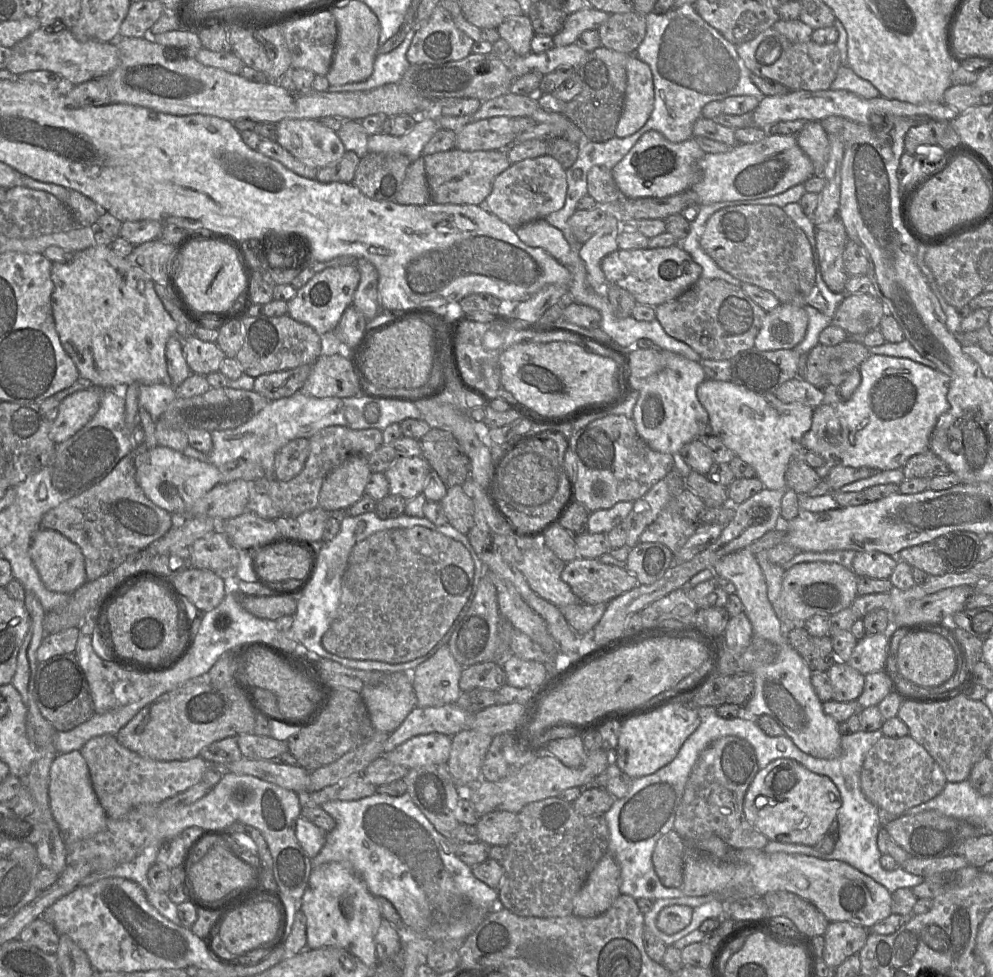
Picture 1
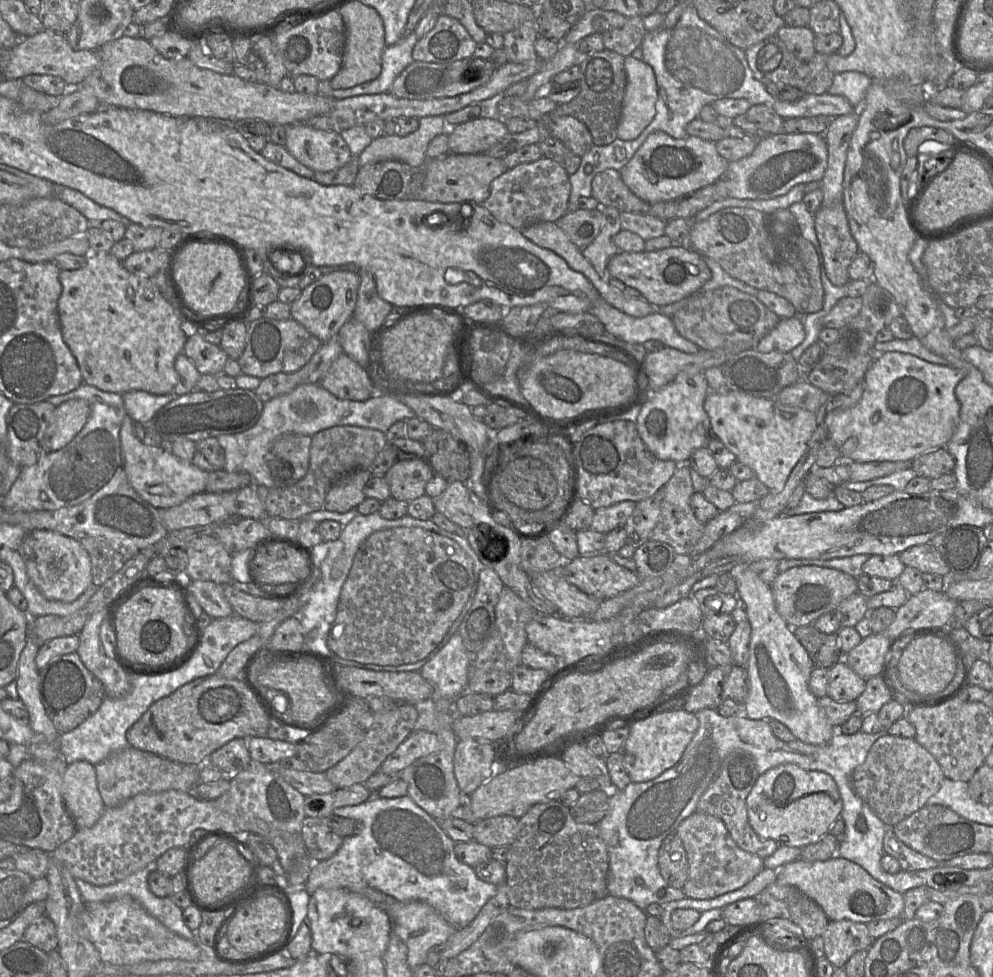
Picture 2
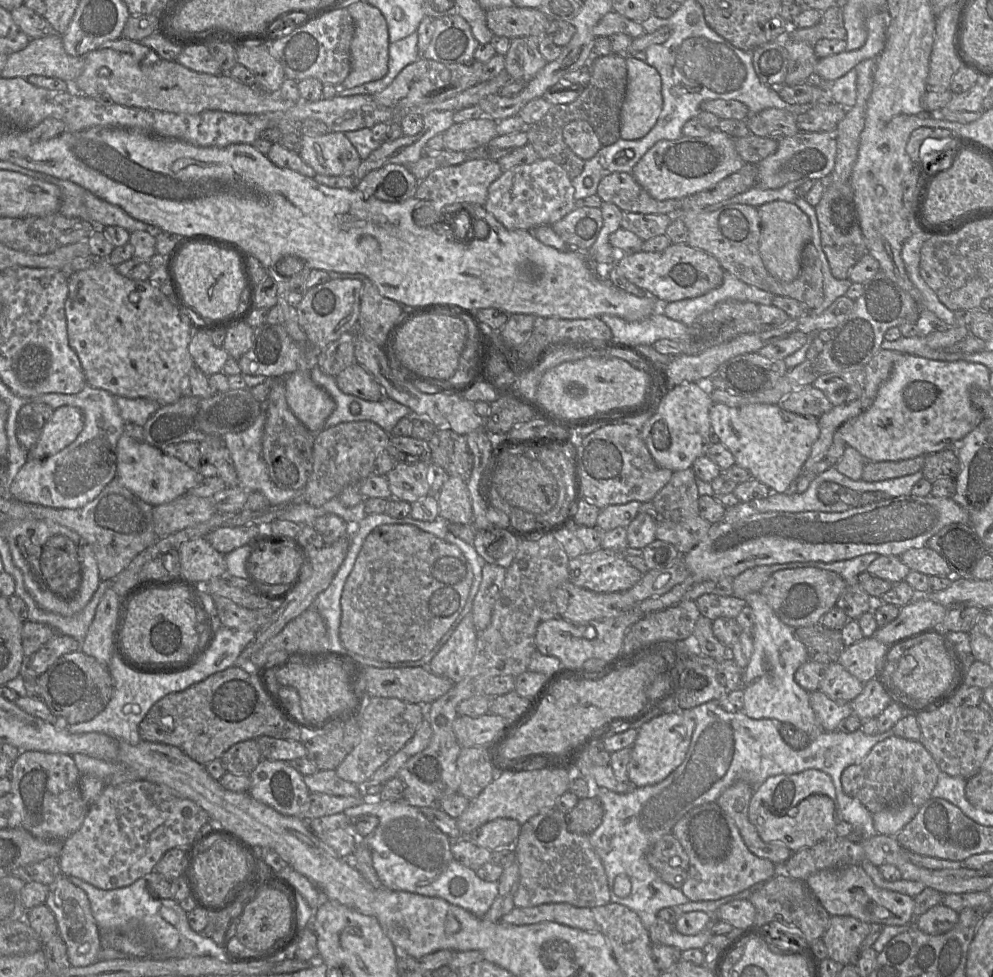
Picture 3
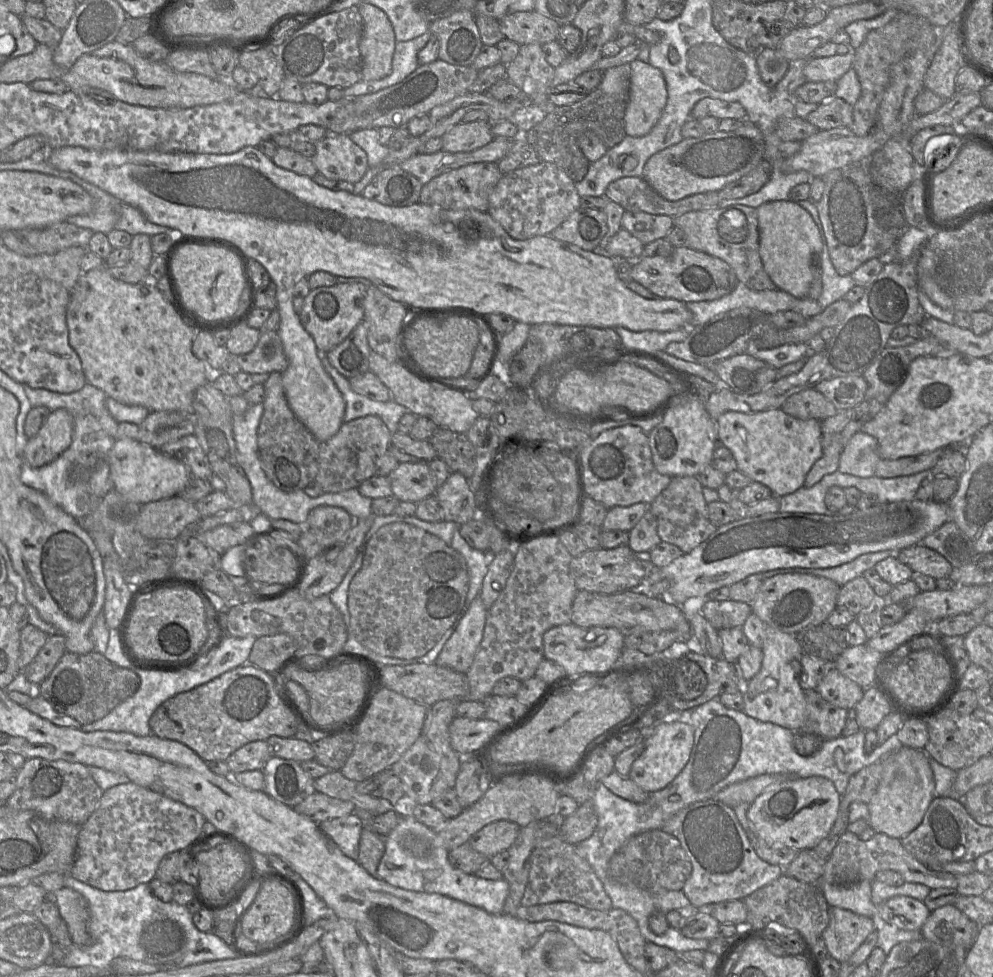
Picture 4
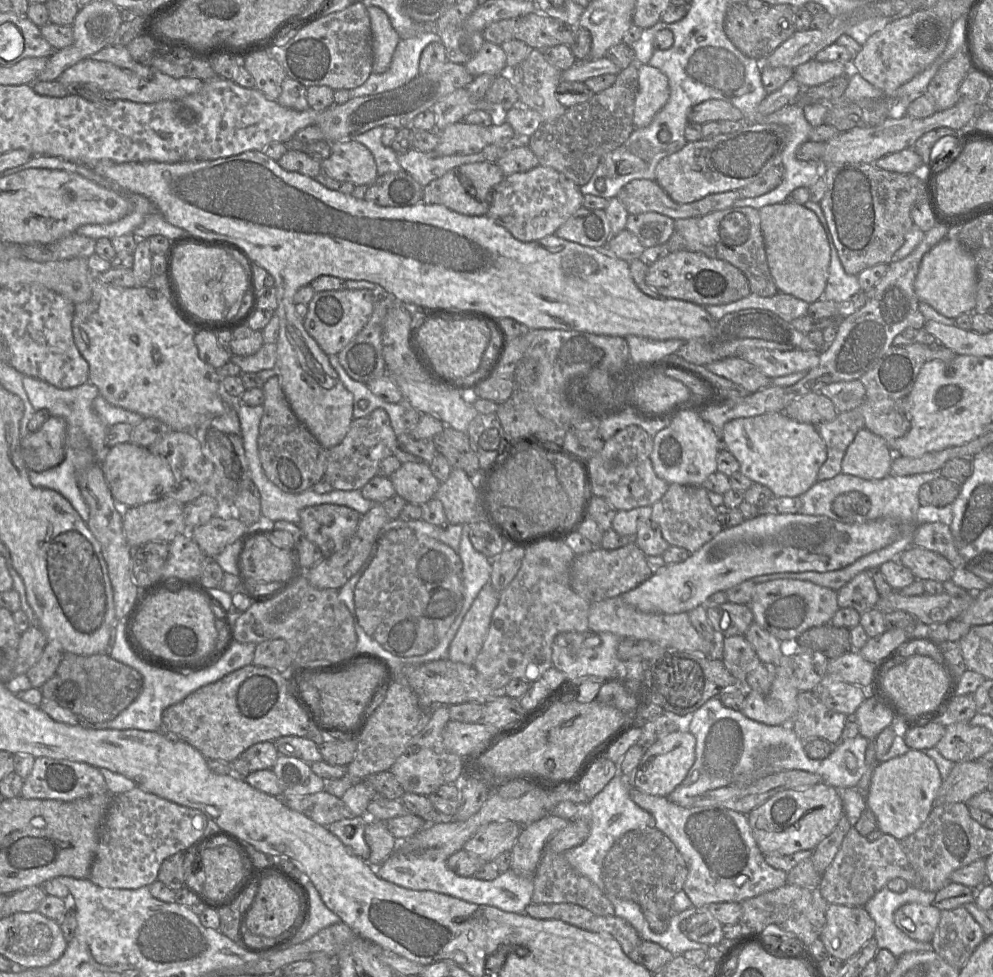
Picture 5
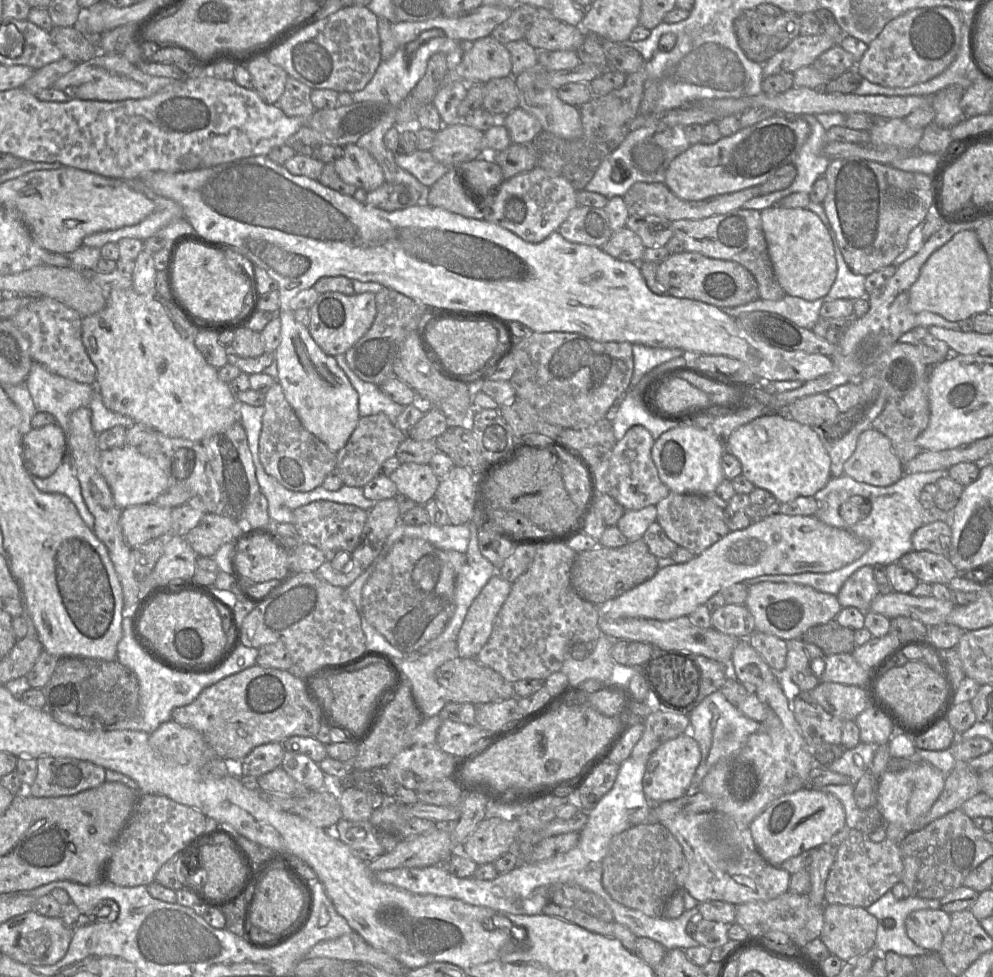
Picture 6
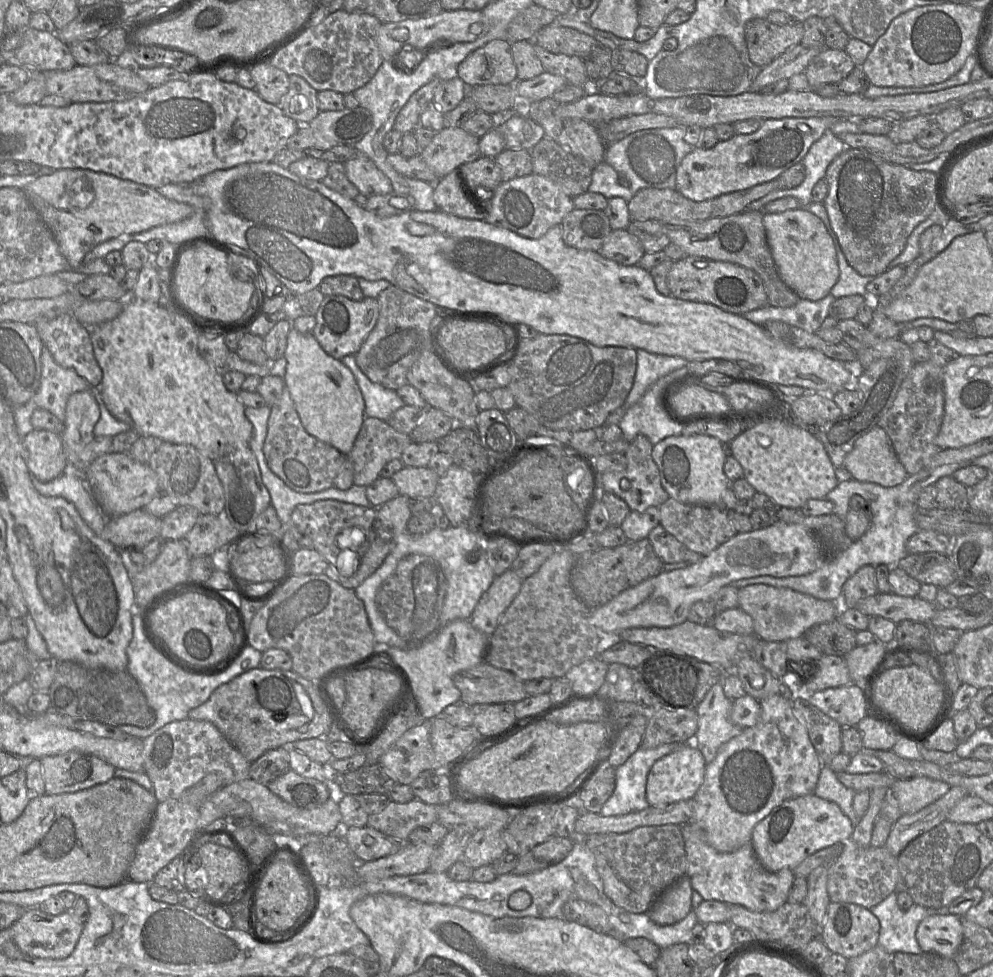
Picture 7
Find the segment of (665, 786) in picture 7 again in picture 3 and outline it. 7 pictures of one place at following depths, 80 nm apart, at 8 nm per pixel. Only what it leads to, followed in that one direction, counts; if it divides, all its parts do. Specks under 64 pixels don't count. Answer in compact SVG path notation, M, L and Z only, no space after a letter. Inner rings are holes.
M683 712L660 715L639 726L628 763L630 783L636 788L652 786L668 777L684 761L694 730L694 719Z

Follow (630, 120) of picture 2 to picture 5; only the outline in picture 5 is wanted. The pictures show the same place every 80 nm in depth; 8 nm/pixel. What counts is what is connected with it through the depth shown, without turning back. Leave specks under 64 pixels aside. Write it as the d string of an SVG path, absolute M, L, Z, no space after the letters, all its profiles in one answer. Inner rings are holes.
M648 64L638 66L639 86L635 100L633 124L635 128L647 127L669 99L668 78L659 69Z

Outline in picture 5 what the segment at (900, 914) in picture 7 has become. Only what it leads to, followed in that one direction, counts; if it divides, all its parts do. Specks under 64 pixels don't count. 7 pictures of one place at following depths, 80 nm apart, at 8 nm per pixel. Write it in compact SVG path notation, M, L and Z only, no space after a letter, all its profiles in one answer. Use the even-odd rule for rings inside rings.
M909 886L902 893L895 893L887 887L878 891L864 906L875 921L875 939L879 949L887 949L897 958L908 952L932 951L929 942L910 938L894 923L895 911L904 904L918 903L932 905L935 893L915 886Z

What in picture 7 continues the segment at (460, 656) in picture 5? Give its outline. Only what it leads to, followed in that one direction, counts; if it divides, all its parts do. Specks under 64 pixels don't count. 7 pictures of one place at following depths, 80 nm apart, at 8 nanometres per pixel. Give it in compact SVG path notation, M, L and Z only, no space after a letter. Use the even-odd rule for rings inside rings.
M509 569L495 576L483 593L469 619L478 631L491 636L499 619L520 591L523 579Z

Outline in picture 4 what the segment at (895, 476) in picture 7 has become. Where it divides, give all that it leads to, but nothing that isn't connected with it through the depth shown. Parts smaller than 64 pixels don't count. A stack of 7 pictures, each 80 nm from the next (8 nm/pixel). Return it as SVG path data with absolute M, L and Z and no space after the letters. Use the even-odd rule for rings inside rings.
M859 431L845 445L838 471L861 478L872 477L880 460L877 439Z

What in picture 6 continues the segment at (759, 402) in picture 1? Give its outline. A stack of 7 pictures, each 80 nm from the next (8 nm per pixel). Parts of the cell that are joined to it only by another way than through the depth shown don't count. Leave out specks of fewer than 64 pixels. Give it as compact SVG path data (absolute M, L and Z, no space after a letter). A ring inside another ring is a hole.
M783 412L780 414L764 414L761 417L758 417L752 420L749 423L746 423L737 429L735 429L730 436L725 441L725 451L733 454L741 463L742 466L742 475L749 480L751 483L754 484L755 487L765 489L772 493L777 501L779 502L789 502L796 499L799 496L814 496L820 489L822 489L827 482L831 478L830 467L831 467L831 459L830 456L825 449L824 445L822 444L819 436L815 432L813 427L809 425L803 425L789 416L785 415Z

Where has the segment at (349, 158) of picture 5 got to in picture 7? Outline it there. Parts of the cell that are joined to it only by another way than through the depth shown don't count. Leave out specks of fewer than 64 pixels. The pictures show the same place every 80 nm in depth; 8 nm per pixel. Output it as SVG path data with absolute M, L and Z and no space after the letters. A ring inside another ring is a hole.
M358 152L344 167L350 182L366 197L393 192L390 179L366 155Z

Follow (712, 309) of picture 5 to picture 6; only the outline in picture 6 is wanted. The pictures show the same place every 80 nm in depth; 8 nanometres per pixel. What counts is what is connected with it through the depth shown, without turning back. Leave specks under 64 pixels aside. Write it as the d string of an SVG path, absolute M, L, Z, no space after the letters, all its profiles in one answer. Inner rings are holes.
M786 295L778 301L758 298L745 305L720 309L735 319L741 314L749 312L772 312L791 320L802 328L812 330L820 318L820 308L825 301L826 296L815 301L806 301L799 297Z

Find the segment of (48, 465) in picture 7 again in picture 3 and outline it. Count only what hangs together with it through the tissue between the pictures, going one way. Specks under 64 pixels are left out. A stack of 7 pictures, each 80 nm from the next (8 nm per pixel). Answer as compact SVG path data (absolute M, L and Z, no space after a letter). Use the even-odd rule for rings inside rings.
M61 406L53 411L36 444L27 451L27 459L43 459L70 445L83 429L82 412L73 406Z

